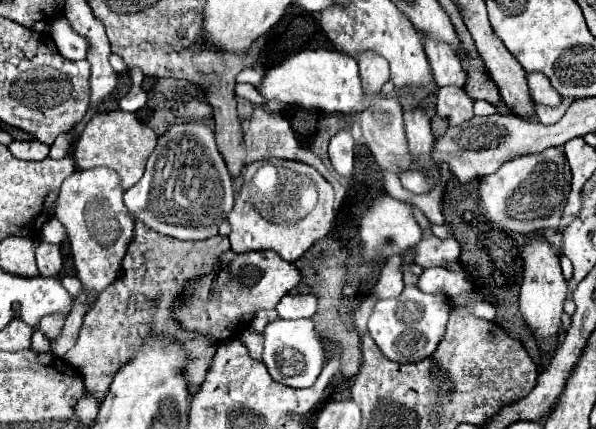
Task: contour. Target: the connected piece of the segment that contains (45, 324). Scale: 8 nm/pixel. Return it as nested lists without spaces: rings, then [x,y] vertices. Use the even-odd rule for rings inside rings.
[[[52,314],[52,316],[44,316],[40,320],[38,328],[40,328],[42,334],[48,336],[50,342],[54,342],[60,336],[60,332],[62,332],[62,324],[64,324],[64,316],[62,314]]]

